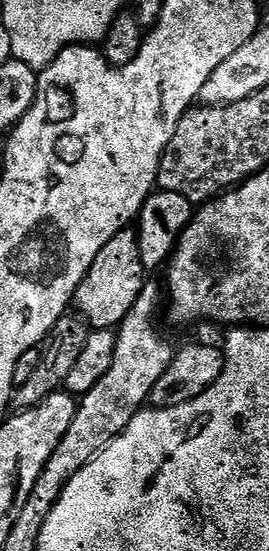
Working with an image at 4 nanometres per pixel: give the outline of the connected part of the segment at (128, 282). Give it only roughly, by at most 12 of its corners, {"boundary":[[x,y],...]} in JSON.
{"boundary":[[121,229],[74,293],[94,329],[114,329],[148,280],[138,234]]}

